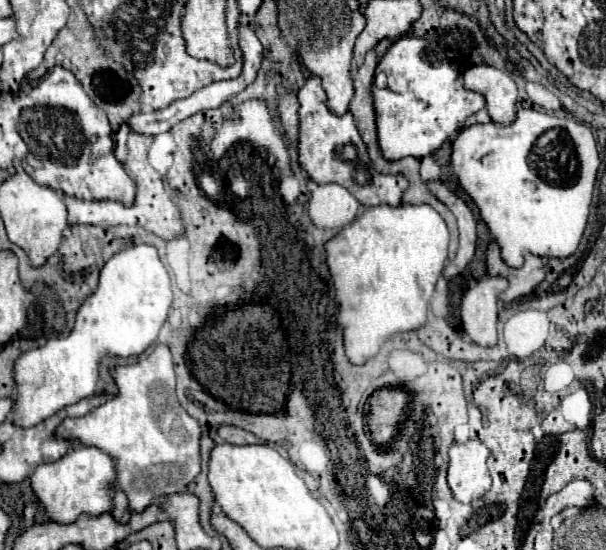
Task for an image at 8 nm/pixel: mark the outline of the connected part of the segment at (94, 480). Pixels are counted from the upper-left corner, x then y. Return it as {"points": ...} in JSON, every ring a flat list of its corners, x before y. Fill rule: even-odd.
{"points":[[82,445,74,447,54,463,40,465,30,477,30,487,36,493,40,505,44,507,48,521,62,525,74,523,76,517,84,513,90,517,108,513,112,509,114,483,116,483,116,471,110,455,104,455,104,451,96,447,82,447]]}

